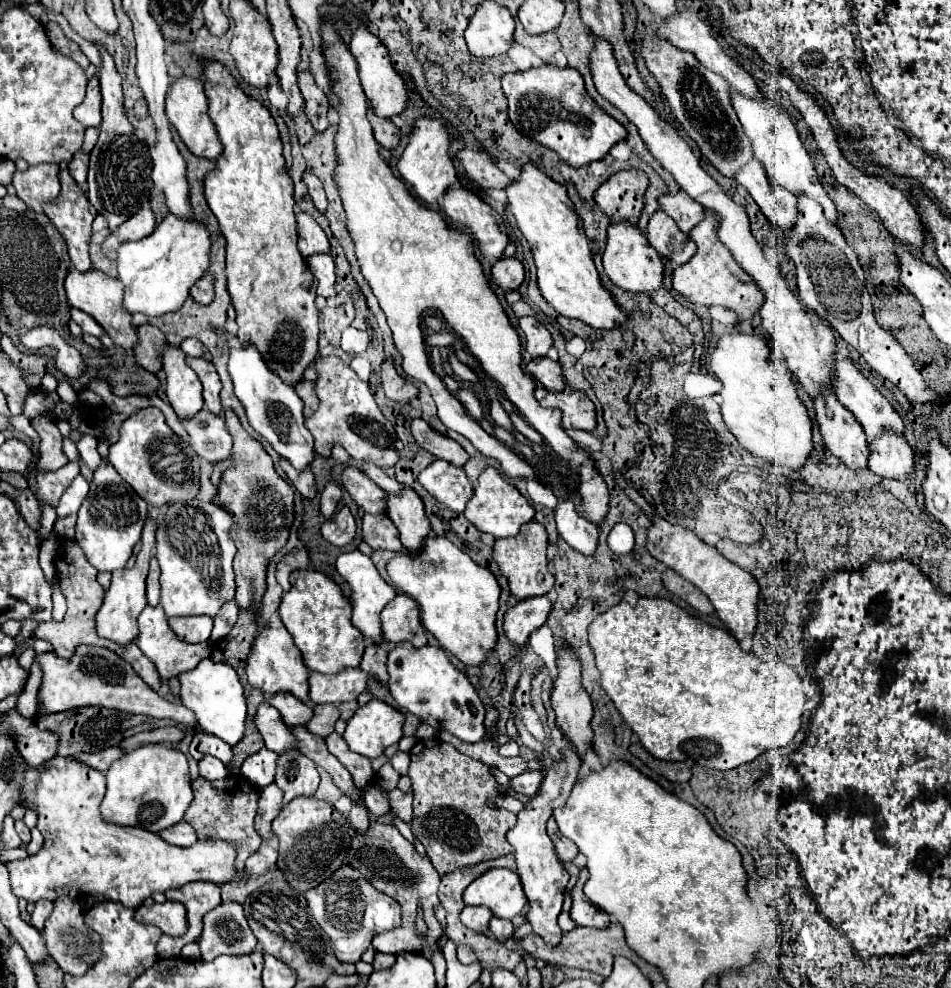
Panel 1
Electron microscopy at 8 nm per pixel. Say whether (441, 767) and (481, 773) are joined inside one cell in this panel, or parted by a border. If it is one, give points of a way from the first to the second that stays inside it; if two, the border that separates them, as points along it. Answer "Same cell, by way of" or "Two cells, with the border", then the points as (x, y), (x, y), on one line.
Same cell, by way of (456, 757)

